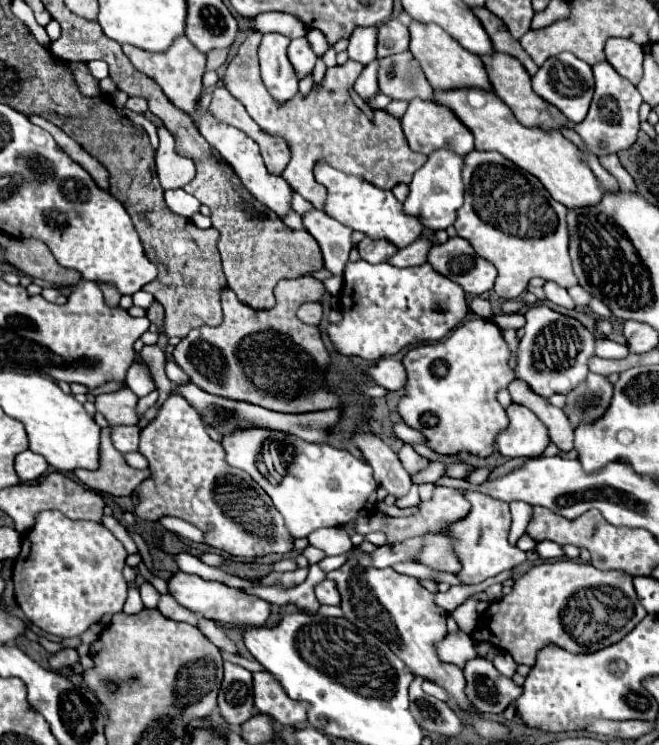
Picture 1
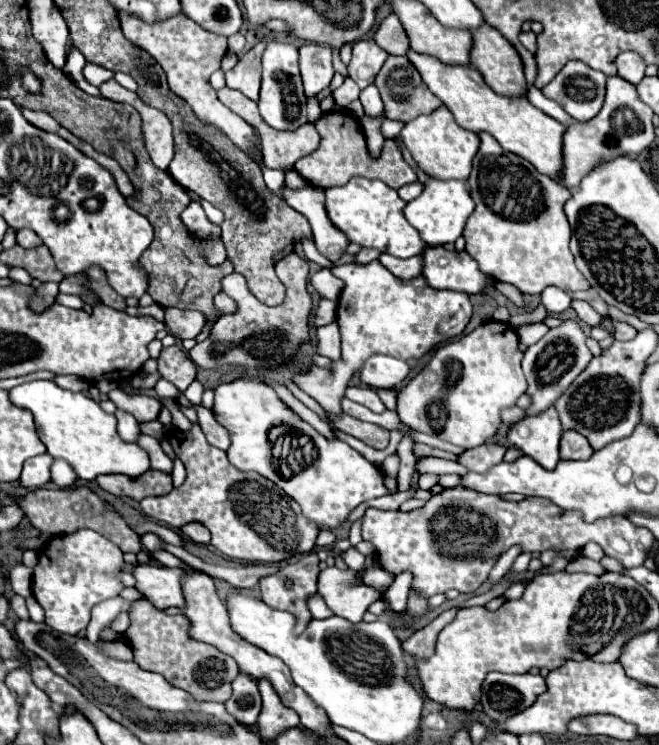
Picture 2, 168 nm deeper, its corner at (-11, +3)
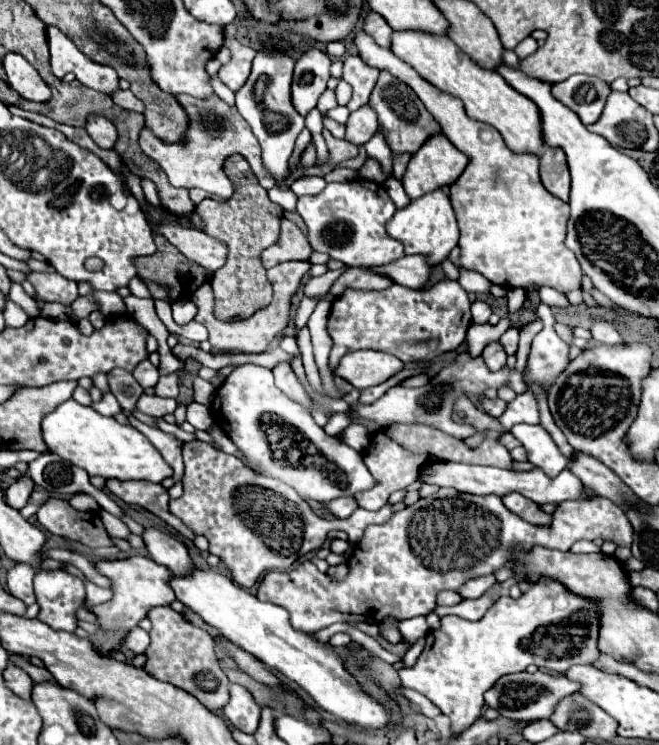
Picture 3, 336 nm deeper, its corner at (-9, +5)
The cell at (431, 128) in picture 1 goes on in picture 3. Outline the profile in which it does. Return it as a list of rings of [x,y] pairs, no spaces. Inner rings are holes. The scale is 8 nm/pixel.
[[[433,135],[433,139],[429,139],[429,143],[425,143],[425,147],[421,147],[421,151],[417,151],[407,165],[401,179],[405,193],[413,201],[425,193],[449,187],[449,183],[459,179],[467,167],[467,159],[467,155],[453,149],[449,139]]]

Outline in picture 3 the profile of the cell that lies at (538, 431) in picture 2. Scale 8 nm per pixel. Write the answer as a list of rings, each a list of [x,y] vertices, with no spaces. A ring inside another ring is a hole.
[[[513,425],[511,433],[527,449],[529,461],[543,469],[545,475],[555,477],[567,469],[567,459],[561,455],[559,447],[553,443],[553,439],[549,439],[549,433],[545,433],[541,425]]]

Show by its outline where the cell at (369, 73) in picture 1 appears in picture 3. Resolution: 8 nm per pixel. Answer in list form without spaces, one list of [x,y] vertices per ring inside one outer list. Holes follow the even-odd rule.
[[[369,105],[361,107],[349,115],[349,121],[345,127],[347,127],[345,141],[357,147],[365,145],[377,133],[377,115],[373,115],[373,109]]]

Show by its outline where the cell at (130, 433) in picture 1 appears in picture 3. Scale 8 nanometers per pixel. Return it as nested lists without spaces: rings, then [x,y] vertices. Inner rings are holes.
[[[107,391],[107,393],[103,393],[103,399],[101,399],[99,403],[93,403],[91,407],[93,407],[95,411],[99,411],[101,415],[109,415],[109,417],[113,417],[115,413],[119,413],[119,411],[121,411],[121,407],[119,407],[119,403],[117,403],[115,395],[111,395],[109,391]]]

